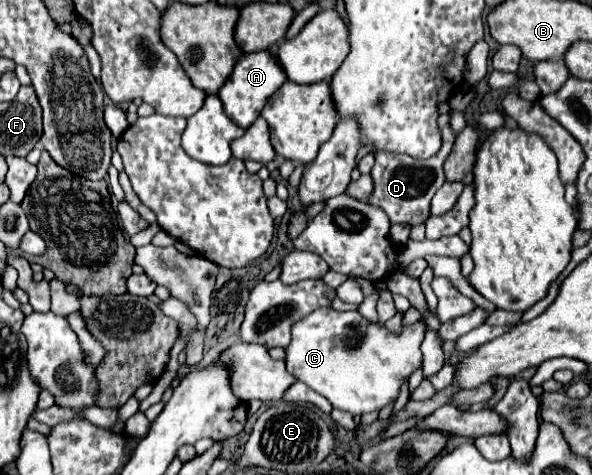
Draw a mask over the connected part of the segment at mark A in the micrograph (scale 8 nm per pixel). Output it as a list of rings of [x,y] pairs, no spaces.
[[[270,51],[244,53],[244,55],[238,59],[232,75],[226,79],[226,83],[224,83],[224,85],[220,87],[220,91],[218,91],[218,97],[220,97],[222,105],[224,105],[224,113],[226,113],[236,125],[240,125],[240,127],[244,127],[244,129],[250,127],[250,125],[258,119],[258,115],[260,115],[264,103],[268,101],[268,97],[270,97],[284,81],[286,81],[286,75],[284,75],[284,71],[282,71],[282,67],[280,67],[280,63],[278,63],[278,59],[276,59],[274,53],[270,53]]]

